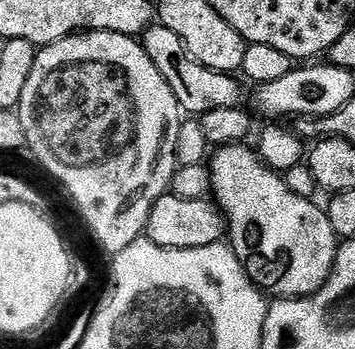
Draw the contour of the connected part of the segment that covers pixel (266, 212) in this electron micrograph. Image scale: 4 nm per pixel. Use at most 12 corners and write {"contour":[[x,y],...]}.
{"contour":[[250,145],[209,158],[230,249],[268,295],[308,298],[337,239]]}

